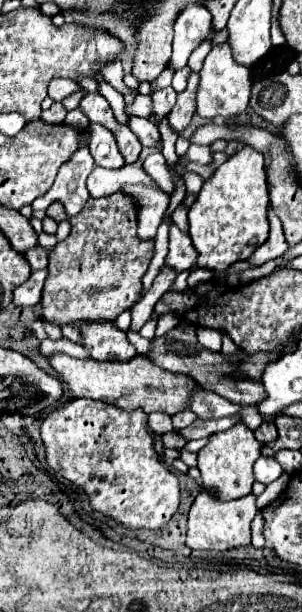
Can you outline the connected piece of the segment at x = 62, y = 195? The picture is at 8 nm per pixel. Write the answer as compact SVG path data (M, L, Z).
M84 145L80 147L80 151L76 151L76 155L72 155L72 159L68 159L68 163L60 167L54 185L50 187L46 195L38 197L32 203L32 209L46 211L48 205L58 201L64 205L70 217L78 215L90 197L86 189L86 177L90 175L92 169L94 169L94 159L88 153L88 145Z

